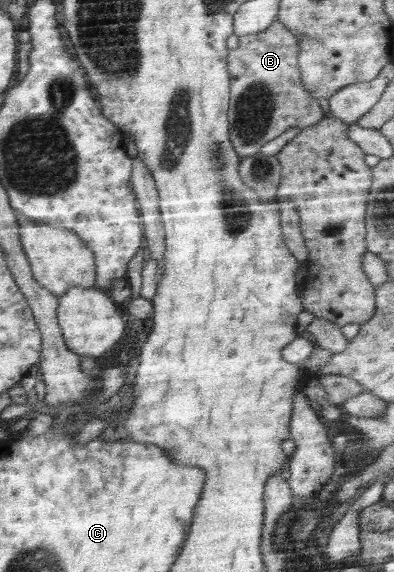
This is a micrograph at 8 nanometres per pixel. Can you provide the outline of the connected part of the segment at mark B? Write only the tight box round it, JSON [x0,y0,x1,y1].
[228,20,326,159]

